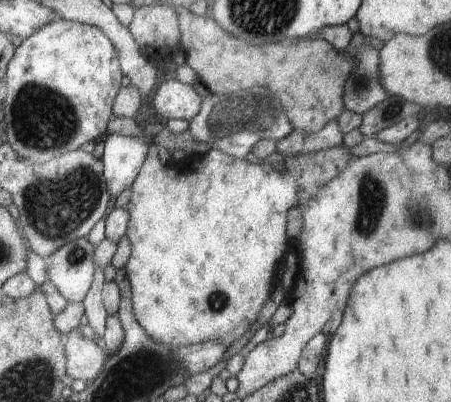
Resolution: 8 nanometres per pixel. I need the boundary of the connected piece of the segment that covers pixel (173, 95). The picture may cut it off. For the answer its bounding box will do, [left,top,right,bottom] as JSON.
[152,79,202,121]

